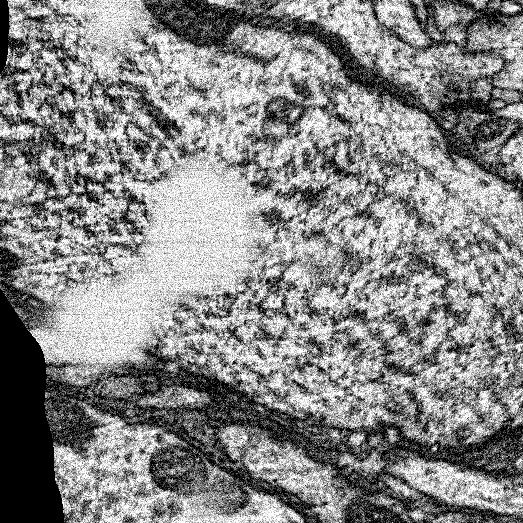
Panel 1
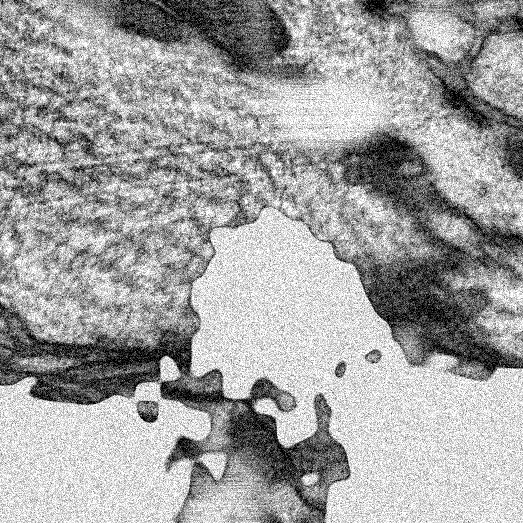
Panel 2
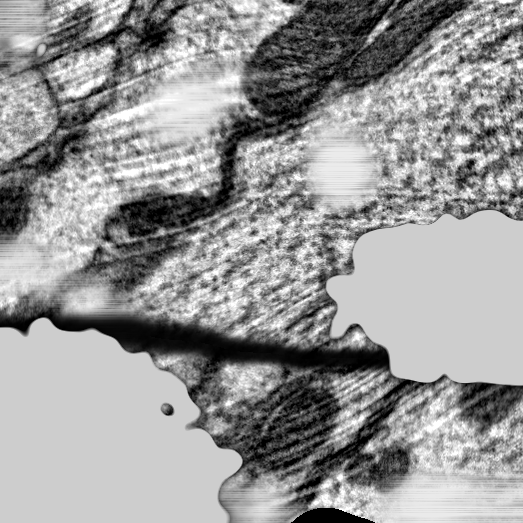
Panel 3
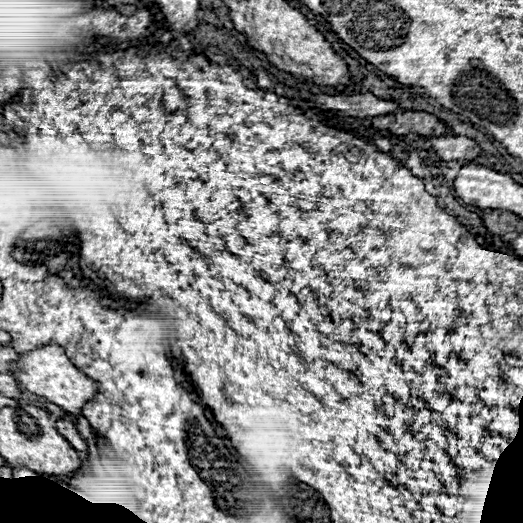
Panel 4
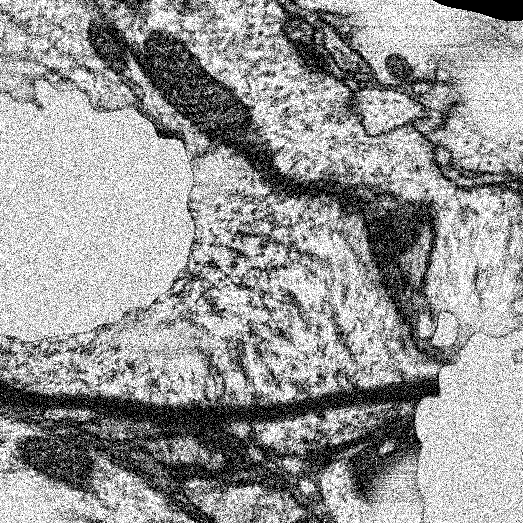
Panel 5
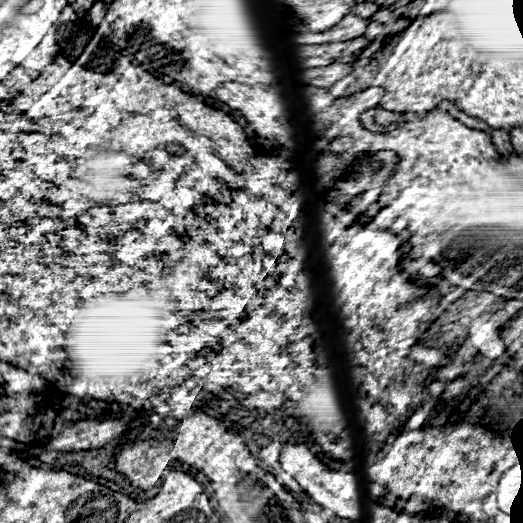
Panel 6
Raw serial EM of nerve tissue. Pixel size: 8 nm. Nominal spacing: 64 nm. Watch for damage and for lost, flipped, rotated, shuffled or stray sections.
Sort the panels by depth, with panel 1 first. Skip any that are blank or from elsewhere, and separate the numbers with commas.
1, 6, 4, 5, 2, 3

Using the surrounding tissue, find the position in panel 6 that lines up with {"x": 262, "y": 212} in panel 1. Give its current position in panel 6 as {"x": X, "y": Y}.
{"x": 170, "y": 229}

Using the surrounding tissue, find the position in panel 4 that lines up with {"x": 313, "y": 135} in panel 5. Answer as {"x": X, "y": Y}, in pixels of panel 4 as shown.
{"x": 119, "y": 359}

